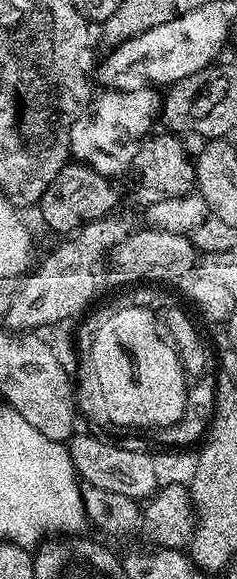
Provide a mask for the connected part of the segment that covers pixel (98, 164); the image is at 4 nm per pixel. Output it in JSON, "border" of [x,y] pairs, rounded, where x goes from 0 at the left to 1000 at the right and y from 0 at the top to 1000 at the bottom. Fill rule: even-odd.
{"border":[[[624,147],[574,157],[439,155],[405,162],[367,190],[283,226],[283,252],[304,276],[409,292],[430,302],[502,306],[553,287],[578,271],[591,247],[641,231],[637,219],[679,199],[679,164],[650,149]]]}

